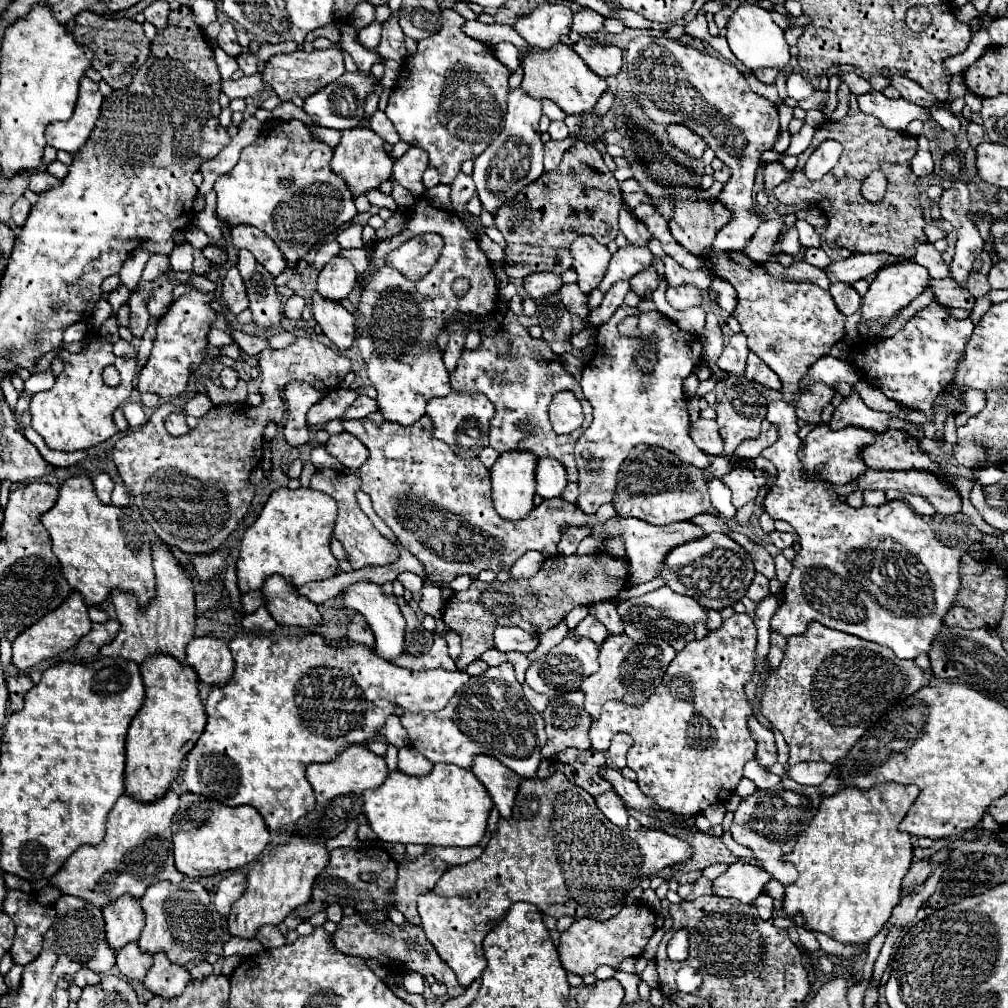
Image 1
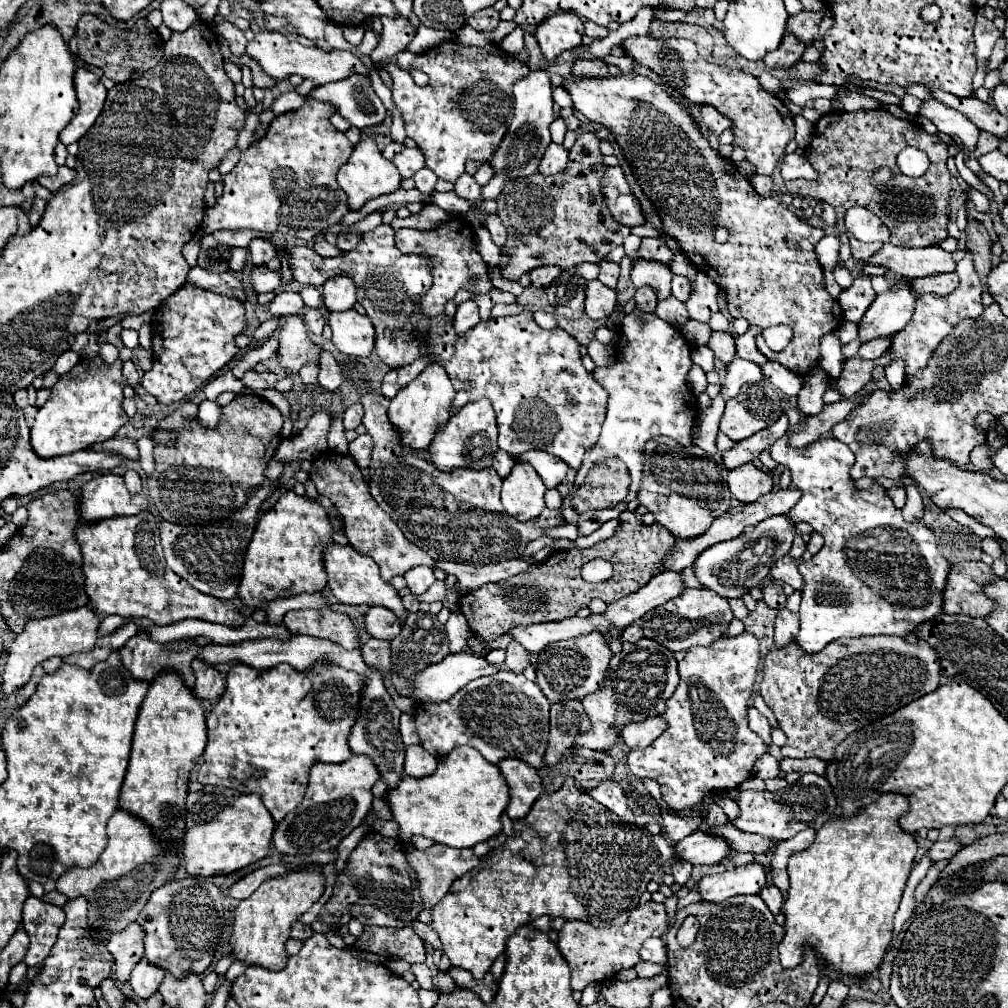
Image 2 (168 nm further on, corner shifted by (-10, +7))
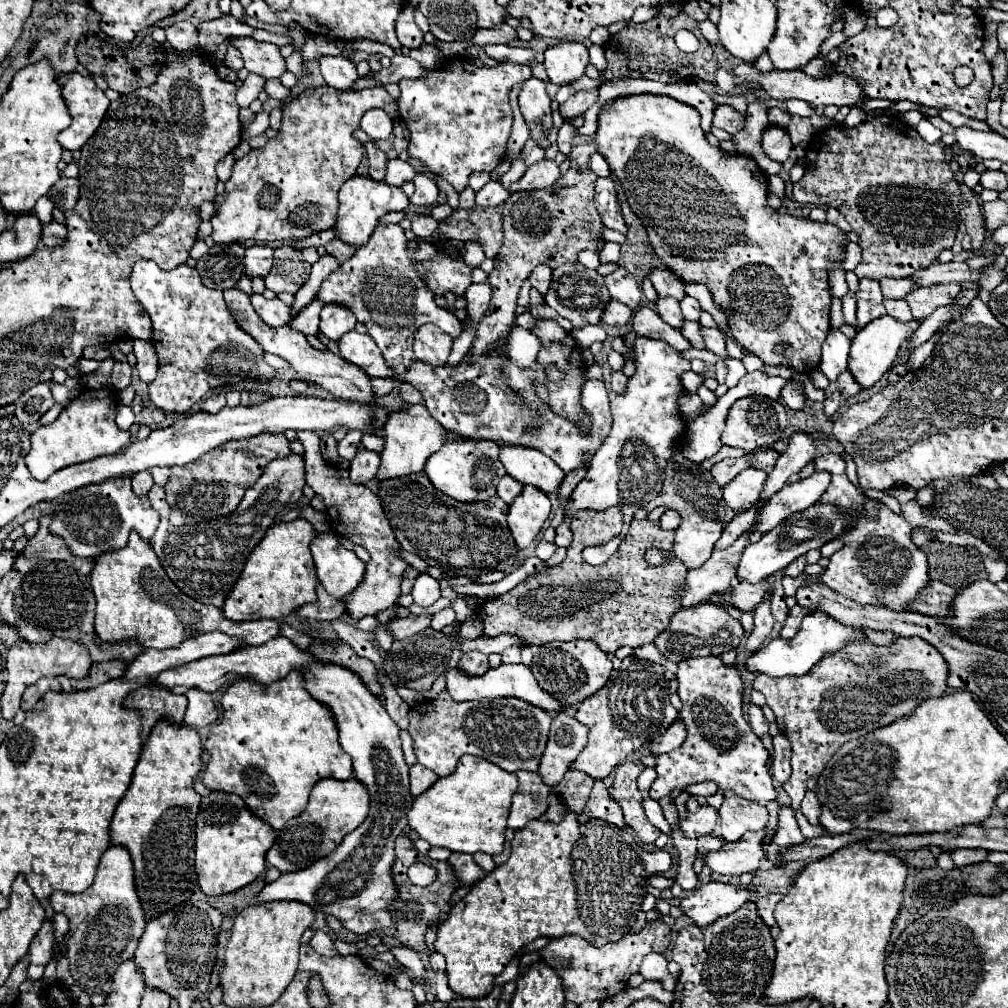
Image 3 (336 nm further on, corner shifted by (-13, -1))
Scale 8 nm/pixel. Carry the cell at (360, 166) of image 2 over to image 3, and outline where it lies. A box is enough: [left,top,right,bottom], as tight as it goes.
[334,177,408,249]

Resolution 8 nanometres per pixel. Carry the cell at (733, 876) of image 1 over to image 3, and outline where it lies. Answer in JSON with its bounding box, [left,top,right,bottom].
[678,883,752,927]

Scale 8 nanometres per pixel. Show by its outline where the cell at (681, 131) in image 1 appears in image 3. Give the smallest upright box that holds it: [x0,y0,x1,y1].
[714,105,744,135]

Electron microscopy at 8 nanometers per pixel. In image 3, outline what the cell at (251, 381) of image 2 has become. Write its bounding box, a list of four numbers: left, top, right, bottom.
[298,431,408,619]

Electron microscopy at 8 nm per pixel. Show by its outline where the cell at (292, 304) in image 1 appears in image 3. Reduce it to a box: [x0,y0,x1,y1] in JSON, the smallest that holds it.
[252,295,290,327]

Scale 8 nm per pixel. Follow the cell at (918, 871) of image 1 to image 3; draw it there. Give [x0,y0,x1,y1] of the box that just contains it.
[952,849,990,867]

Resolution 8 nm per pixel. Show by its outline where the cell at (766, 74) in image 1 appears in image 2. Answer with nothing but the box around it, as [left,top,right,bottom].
[763,33,805,69]

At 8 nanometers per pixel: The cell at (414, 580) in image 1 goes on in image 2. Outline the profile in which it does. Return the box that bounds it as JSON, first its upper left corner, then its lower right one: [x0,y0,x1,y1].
[405,565,435,595]

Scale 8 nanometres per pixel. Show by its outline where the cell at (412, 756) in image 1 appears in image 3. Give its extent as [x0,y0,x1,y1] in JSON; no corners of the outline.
[410,765,438,797]

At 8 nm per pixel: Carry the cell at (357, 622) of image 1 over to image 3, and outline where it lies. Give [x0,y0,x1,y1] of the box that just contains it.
[390,615,432,639]

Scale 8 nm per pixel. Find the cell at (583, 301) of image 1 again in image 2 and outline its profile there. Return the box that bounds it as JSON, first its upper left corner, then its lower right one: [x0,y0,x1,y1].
[585,281,617,319]

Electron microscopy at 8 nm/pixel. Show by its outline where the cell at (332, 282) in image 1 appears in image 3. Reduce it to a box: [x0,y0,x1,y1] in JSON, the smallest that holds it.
[320,303,356,341]

